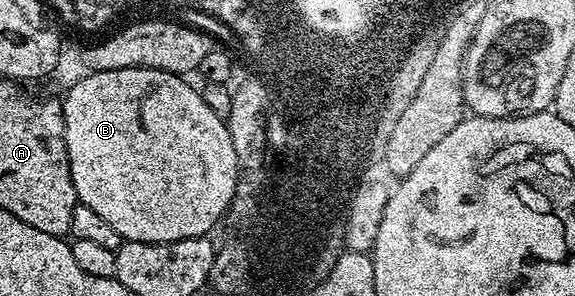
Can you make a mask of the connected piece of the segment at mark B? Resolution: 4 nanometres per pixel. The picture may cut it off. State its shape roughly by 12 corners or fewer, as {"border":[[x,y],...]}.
{"border":[[180,74],[63,97],[78,203],[126,242],[203,238],[235,196],[226,119]]}

